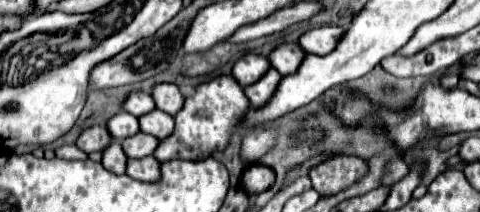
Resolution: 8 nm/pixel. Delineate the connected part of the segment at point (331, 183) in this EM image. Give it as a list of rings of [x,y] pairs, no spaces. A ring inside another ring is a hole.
[[[332,154],[326,158],[326,162],[320,162],[318,166],[310,168],[310,180],[312,186],[322,194],[336,194],[338,190],[344,190],[358,182],[366,174],[366,162],[352,154]]]

